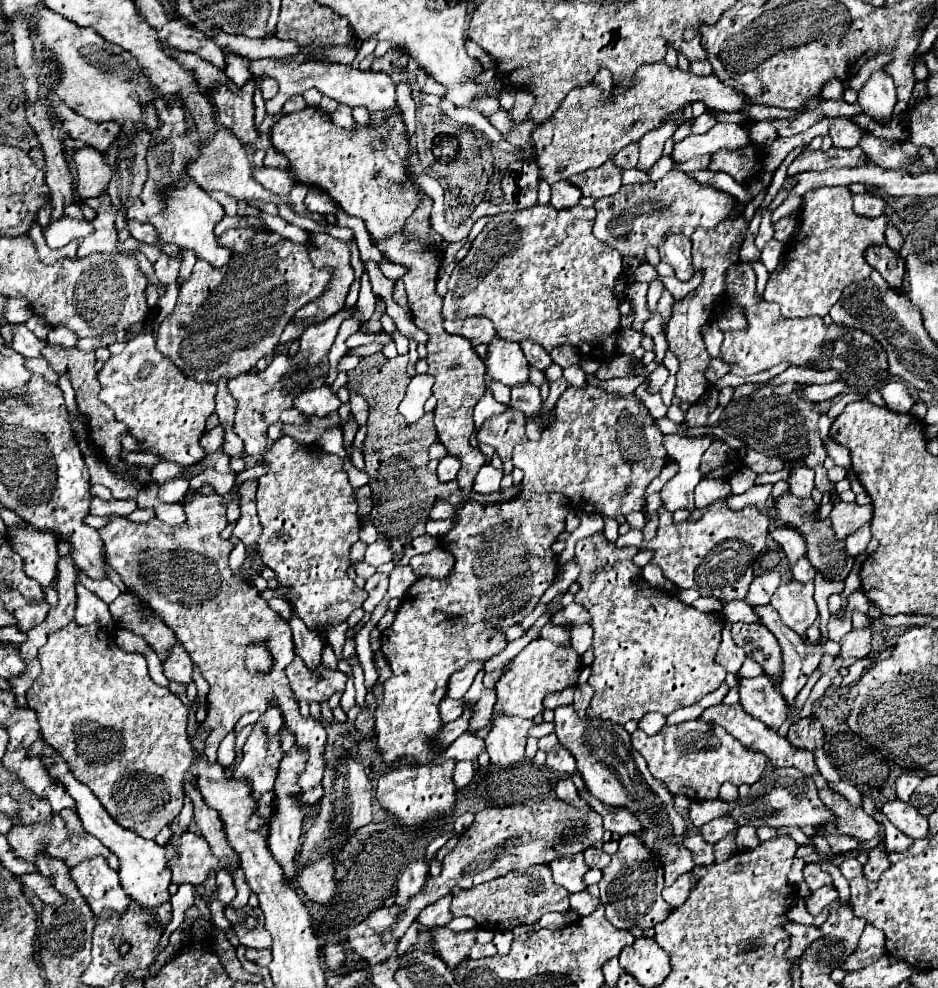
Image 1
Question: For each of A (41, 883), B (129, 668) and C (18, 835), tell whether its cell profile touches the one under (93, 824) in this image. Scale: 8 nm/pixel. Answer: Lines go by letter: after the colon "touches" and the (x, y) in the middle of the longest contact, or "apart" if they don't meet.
A: apart
B: touches (93, 793)
C: touches (91, 833)

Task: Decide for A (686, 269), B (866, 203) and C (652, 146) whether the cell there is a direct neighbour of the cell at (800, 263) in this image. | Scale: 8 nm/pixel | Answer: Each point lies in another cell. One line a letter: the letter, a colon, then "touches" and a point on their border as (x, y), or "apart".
A: apart
B: touches (862, 214)
C: apart

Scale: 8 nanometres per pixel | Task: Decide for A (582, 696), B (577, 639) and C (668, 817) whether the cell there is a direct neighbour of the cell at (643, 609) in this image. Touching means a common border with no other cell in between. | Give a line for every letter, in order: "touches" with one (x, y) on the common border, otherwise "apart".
A: touches (591, 698)
B: touches (592, 634)
C: touches (604, 720)

